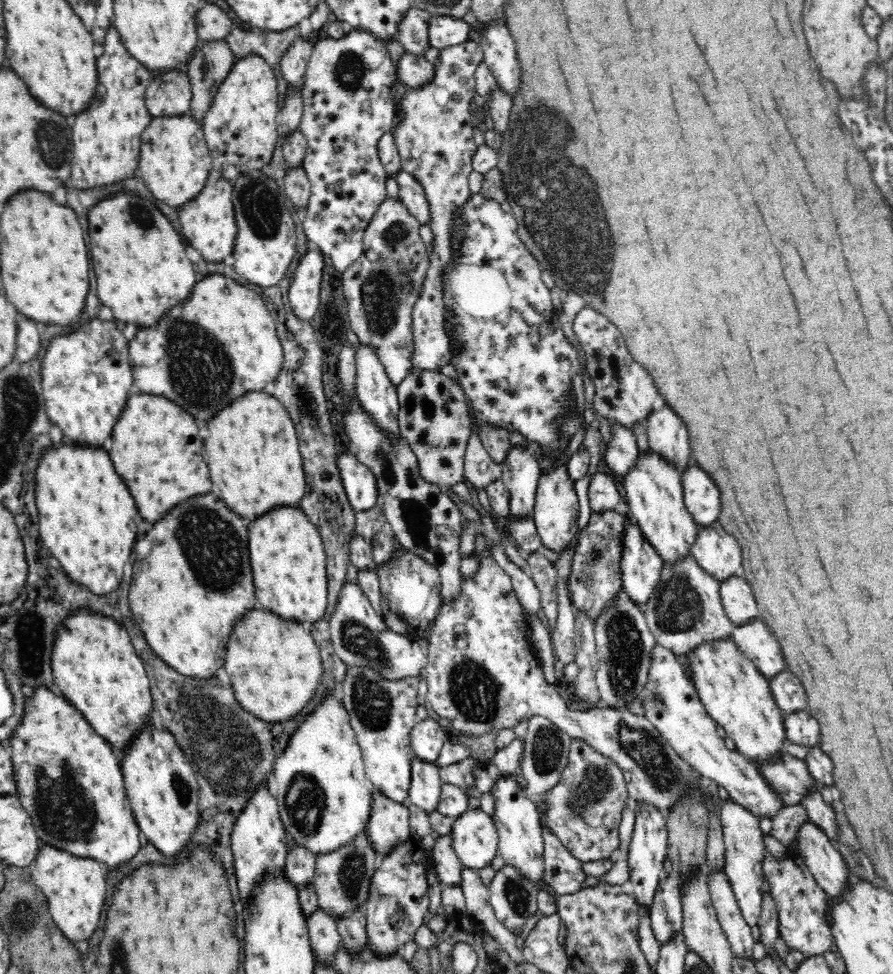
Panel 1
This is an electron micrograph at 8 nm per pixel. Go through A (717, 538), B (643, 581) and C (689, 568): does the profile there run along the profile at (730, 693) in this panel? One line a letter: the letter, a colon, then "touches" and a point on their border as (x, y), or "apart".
A: apart
B: apart
C: touches (710, 641)

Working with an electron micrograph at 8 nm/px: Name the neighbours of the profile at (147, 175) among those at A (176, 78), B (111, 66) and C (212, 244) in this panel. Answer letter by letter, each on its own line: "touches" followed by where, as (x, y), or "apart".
A: touches (170, 116)
B: touches (140, 147)
C: touches (201, 190)

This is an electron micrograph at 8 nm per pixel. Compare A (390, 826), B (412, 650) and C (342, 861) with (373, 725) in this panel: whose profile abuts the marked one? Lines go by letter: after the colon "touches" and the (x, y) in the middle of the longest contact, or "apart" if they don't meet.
A: touches (387, 798)
B: touches (381, 676)
C: apart

